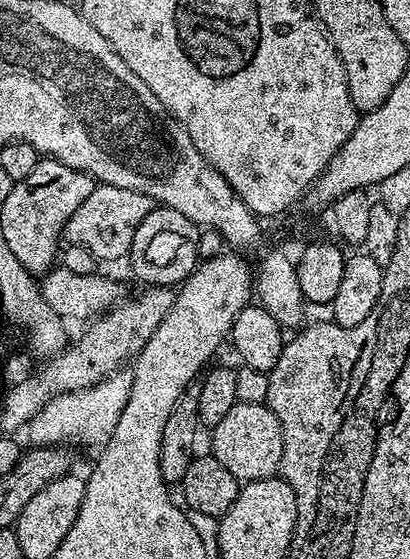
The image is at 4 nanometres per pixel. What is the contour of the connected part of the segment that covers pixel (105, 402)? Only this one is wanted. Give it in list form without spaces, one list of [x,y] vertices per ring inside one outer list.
[[[123,368],[111,374],[95,386],[77,390],[71,394],[61,394],[52,399],[31,420],[28,427],[31,443],[34,446],[94,446],[101,448],[116,429],[116,420],[120,420],[120,412],[124,412],[124,404],[128,404],[128,392],[132,392],[132,373]]]

